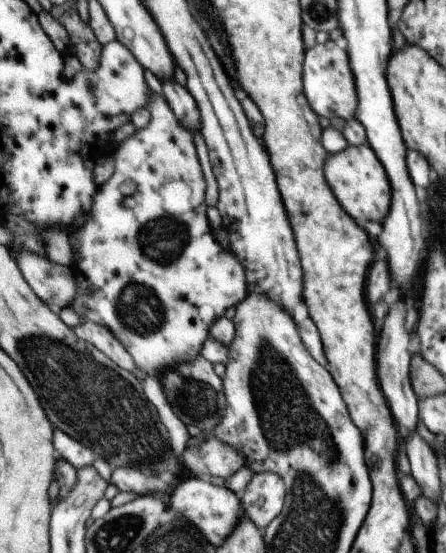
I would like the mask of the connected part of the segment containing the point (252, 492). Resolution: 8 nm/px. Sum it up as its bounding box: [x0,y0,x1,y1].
[239,472,286,529]

